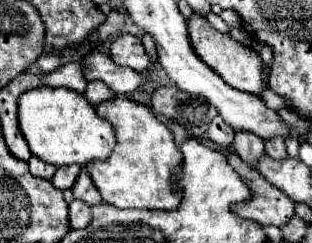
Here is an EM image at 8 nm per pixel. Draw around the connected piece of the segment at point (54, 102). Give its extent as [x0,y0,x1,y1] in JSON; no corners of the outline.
[19,85,117,167]

